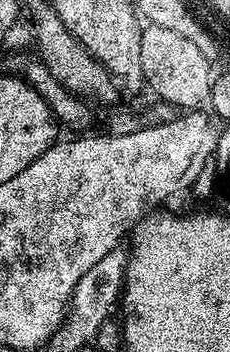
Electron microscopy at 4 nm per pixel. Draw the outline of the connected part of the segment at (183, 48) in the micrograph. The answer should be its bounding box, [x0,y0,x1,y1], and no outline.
[141,23,213,110]

